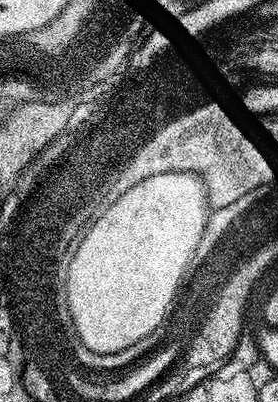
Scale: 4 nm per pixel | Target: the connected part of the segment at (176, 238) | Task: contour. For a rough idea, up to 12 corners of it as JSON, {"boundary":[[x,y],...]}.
{"boundary":[[196,174],[130,187],[81,238],[78,339],[120,352],[171,312],[207,233]]}

